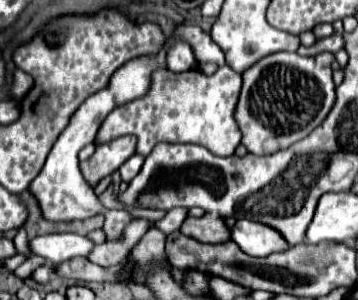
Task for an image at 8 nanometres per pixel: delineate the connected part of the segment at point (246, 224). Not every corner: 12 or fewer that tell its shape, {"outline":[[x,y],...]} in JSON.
{"outline":[[238,219],[230,235],[246,255],[290,247],[264,223]]}

